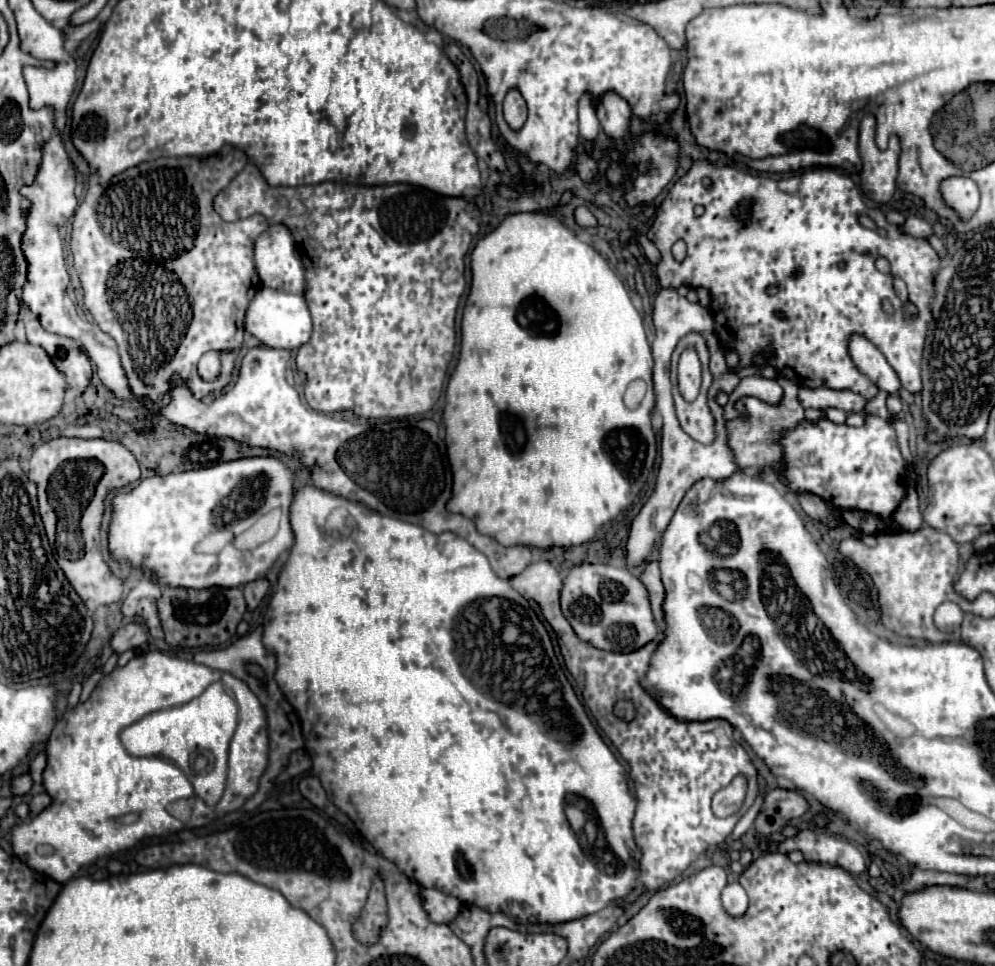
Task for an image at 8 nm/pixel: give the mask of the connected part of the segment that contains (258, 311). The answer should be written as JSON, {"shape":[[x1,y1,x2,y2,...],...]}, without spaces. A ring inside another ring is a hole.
{"shape":[[263,287,249,303,249,309,245,315,245,331,249,331,267,347,287,349,287,351,299,349,311,337,311,315,309,315,305,297]]}

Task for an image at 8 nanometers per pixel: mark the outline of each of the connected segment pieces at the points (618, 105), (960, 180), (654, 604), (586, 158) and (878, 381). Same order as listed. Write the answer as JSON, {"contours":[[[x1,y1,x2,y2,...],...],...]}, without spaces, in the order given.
{"contours":[[[607,91,605,95,599,97,597,103,597,117,603,127,603,131,613,137,621,139,623,133,629,127,629,117,631,117,631,107,623,97,619,97,613,91]],[[947,177,941,181,941,195,949,209,953,209,961,221,969,221,979,207,977,185,969,177]],[[657,561,647,563,645,571,639,575,639,581,645,585,645,589,649,593,649,603,651,603,651,611,653,611,655,623,657,623,659,629,663,629,665,627,665,621,663,621,661,603,663,603,663,597,665,597,665,589,663,589,663,583,661,583]],[[581,151,575,159,575,167,577,167,577,173,583,181,591,181,595,175,597,175,597,163,593,161,593,157,587,153,587,151]],[[853,335,849,343,849,351,857,369,863,375,867,375,881,391,893,395,901,389,901,381,895,369,887,363,883,353,871,341,867,341,861,335]]]}

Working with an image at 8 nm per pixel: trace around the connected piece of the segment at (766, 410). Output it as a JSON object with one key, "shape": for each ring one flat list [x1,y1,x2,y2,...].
{"shape":[[779,377,777,381,783,387,781,403,767,405,755,397,739,397,735,401,737,417,731,417,727,421,729,443,733,443,733,451,737,451,737,463,741,463,741,469,747,475,755,475,757,469,765,467,773,469,775,473,785,473,785,457,779,441,787,431,793,431,805,419,805,409,797,399,797,385,789,383,789,379,785,377]]}

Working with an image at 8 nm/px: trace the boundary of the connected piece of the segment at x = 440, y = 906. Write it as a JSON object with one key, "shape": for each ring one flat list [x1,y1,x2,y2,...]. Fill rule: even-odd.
{"shape":[[421,887,421,901,425,907,425,913,433,923,449,923,461,907,461,901,453,895,447,895,439,889,427,889]]}

